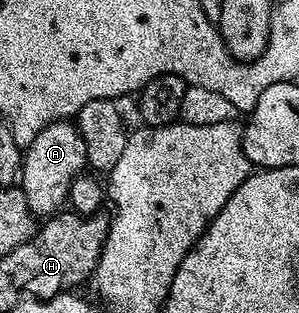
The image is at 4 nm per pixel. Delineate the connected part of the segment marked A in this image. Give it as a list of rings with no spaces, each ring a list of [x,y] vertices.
[[[62,121],[45,126],[39,137],[24,148],[19,176],[19,189],[34,216],[52,217],[66,206],[72,182],[83,175],[88,161],[85,142],[77,131],[76,122]]]

